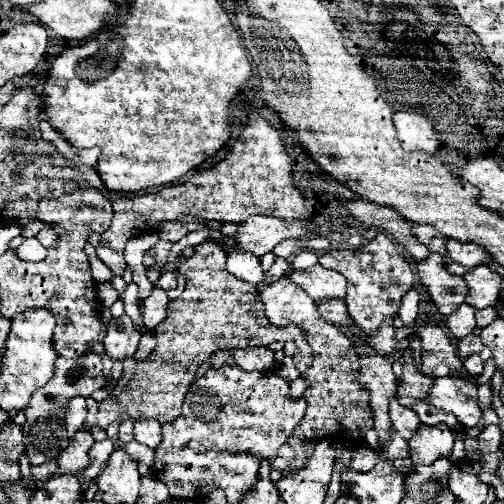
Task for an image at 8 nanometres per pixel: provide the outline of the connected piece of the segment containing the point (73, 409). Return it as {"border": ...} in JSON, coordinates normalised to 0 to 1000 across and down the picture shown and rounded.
{"border":[[[147,790],[139,798],[139,817],[131,821],[131,853],[135,853],[135,869],[143,869],[167,841],[171,833],[171,821],[175,821],[175,810],[171,810],[169,790]]]}

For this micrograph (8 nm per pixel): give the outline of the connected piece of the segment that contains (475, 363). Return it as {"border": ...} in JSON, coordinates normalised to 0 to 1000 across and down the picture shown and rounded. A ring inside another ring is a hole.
{"border":[[[937,702],[929,706],[929,714],[921,714],[921,730],[929,738],[940,738],[940,742],[956,742],[956,730],[960,730],[960,714],[948,706],[948,702]]]}

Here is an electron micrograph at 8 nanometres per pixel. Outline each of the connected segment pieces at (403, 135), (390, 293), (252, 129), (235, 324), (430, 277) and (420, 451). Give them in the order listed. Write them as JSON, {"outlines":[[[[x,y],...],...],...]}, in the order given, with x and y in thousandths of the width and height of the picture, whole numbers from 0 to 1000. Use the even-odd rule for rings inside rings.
{"outlines":[[[[786,222],[782,250],[802,298],[841,298],[849,306],[873,302],[873,262],[857,238],[841,238],[833,222]]],[[[758,460],[746,464],[722,492],[714,496],[655,496],[635,508],[635,524],[643,532],[675,540],[690,560],[687,603],[698,635],[726,659],[746,663],[766,631],[786,631],[798,587],[821,563],[821,536],[817,516],[798,504],[794,484],[762,468]]],[[[512,234],[488,250],[488,258],[468,274],[452,310],[429,329],[389,341],[365,365],[325,373],[313,385],[282,385],[274,393],[250,397],[238,393],[226,401],[226,433],[214,460],[202,464],[198,484],[190,488],[190,504],[210,528],[238,544],[250,532],[246,520],[246,480],[262,468],[274,468],[290,456],[302,456],[302,444],[321,437],[353,437],[357,429],[385,429],[417,437],[417,429],[433,440],[480,440],[480,425],[544,425],[567,437],[567,425],[579,425],[579,409],[607,409],[603,389],[583,369],[579,325],[563,298],[563,278],[556,262]]],[[[413,472],[393,484],[385,508],[353,532],[353,540],[369,548],[369,575],[333,603],[329,635],[306,651],[306,667],[313,675],[310,690],[286,718],[274,718],[270,742],[250,766],[250,829],[262,821],[262,786],[254,806],[254,774],[266,782],[266,821],[274,821],[278,833],[294,833],[282,829],[286,813],[302,813],[302,829],[321,841],[357,825],[357,806],[389,746],[393,726],[429,694],[532,687],[542,679],[579,675],[589,687],[581,714],[595,742],[619,726],[623,706],[611,683],[611,663],[587,647],[542,647],[524,623],[524,603],[504,563],[460,548],[448,536],[448,512],[452,504],[444,484]],[[290,798],[302,798],[302,810],[290,810]]],[[[853,504],[845,516],[829,520],[829,544],[881,627],[905,619],[929,587],[929,563],[921,563],[917,548],[893,544],[889,532],[881,532],[873,504]]],[[[837,841],[817,865],[810,889],[821,921],[861,921],[869,909],[889,909],[901,885],[901,857],[885,841]]]]}

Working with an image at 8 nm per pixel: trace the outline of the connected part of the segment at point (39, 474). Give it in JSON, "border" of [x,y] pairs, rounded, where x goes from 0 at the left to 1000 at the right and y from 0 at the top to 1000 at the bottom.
{"border":[[[99,921],[63,925],[63,929],[60,929],[60,937],[63,937],[63,944],[67,944],[75,956],[87,956],[87,952],[95,952],[95,948],[107,940],[107,933],[103,933],[103,925],[99,925]]]}

